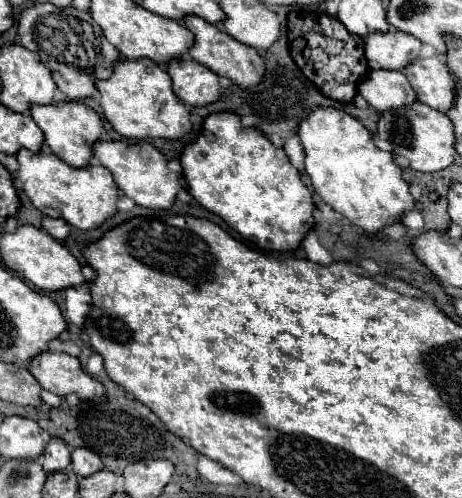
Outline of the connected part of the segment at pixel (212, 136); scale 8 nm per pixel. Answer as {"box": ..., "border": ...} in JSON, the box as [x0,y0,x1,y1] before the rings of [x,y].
{"box":[181,112,315,252],"border":[[[219,112],[211,114],[199,138],[185,146],[181,154],[183,176],[187,180],[191,196],[209,212],[221,216],[229,228],[239,232],[245,240],[263,250],[273,252],[291,252],[297,250],[307,236],[307,232],[315,226],[313,220],[313,196],[301,182],[297,168],[289,162],[285,150],[277,148],[267,136],[263,136],[255,128],[243,128],[237,114]]]}

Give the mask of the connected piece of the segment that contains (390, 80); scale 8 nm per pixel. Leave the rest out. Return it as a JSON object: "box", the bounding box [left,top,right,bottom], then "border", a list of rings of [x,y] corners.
{"box":[359,70,417,112],"border":[[[391,70],[369,72],[367,80],[363,80],[359,84],[359,94],[377,112],[393,110],[399,106],[409,106],[417,100],[405,74],[403,72],[391,72]]]}

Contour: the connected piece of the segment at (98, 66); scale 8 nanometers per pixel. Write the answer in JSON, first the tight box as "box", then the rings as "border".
{"box":[19,4,123,100],"border":[[[35,4],[19,18],[21,46],[37,52],[41,62],[51,70],[57,88],[69,100],[93,98],[97,94],[95,80],[107,80],[113,74],[117,60],[123,60],[119,50],[107,42],[101,26],[87,12],[75,8],[57,8],[51,4]]]}

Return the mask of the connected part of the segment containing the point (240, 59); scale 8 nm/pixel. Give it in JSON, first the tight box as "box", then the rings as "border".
{"box":[185,16,265,88],"border":[[[187,16],[185,26],[195,34],[195,44],[189,50],[189,54],[195,62],[201,62],[203,66],[213,70],[215,74],[229,78],[231,82],[235,82],[241,88],[251,88],[251,86],[257,86],[259,82],[263,82],[265,66],[263,66],[263,58],[259,56],[259,52],[255,48],[243,46],[241,42],[231,38],[227,32],[223,32],[219,26],[209,24],[197,16]]]}

